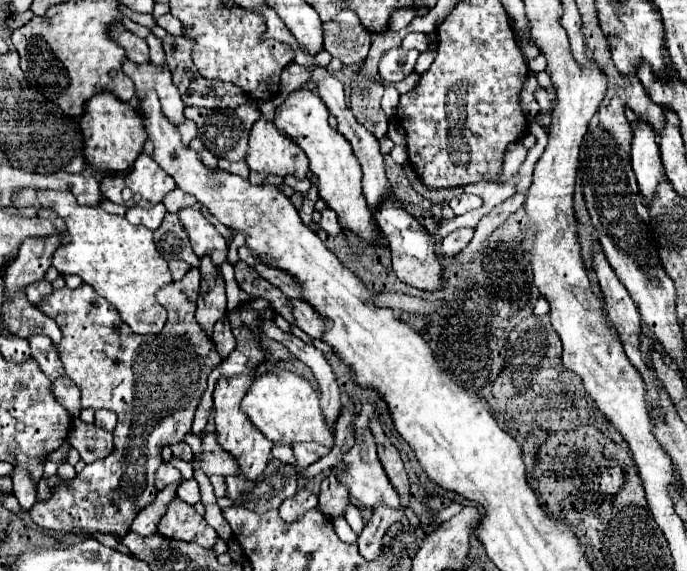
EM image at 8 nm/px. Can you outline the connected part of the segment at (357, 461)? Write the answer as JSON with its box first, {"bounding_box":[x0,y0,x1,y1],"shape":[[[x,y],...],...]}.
{"bounding_box":[340,403,402,507],"shape":[[[364,403],[360,415],[356,417],[354,421],[354,435],[356,435],[356,441],[352,445],[352,449],[348,453],[344,453],[342,457],[342,465],[346,465],[346,469],[340,473],[340,483],[348,487],[350,495],[354,495],[364,507],[374,507],[378,503],[386,503],[390,507],[402,507],[400,505],[400,499],[398,499],[398,493],[394,491],[392,483],[388,481],[382,465],[380,465],[380,459],[376,455],[376,443],[374,443],[374,435],[370,433],[368,429],[368,421],[370,421],[370,413],[374,411],[376,407],[370,405],[370,403]]]}

